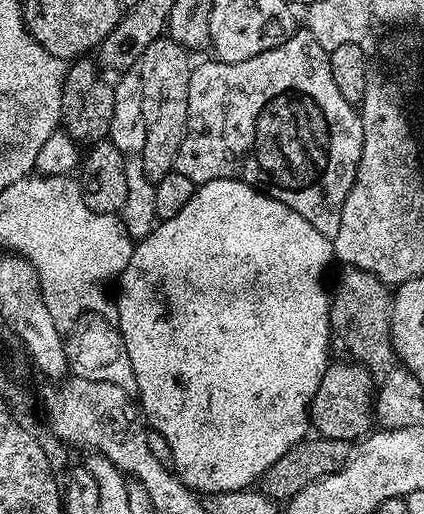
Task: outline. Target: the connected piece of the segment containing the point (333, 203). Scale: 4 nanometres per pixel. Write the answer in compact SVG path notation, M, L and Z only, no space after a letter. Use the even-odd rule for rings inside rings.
M299 29L284 44L272 48L268 52L260 52L260 56L252 56L248 60L239 62L202 62L193 67L190 71L188 84L188 124L186 125L186 135L180 144L178 159L174 165L177 173L188 176L196 184L220 180L221 178L235 178L237 182L247 182L268 194L278 202L283 202L292 212L304 216L316 232L320 232L325 238L333 239L336 232L340 232L340 212L344 208L344 200L348 200L348 194L352 184L356 180L356 172L360 164L360 154L364 148L364 128L362 127L361 113L356 109L355 103L344 100L340 96L340 88L336 88L336 80L332 78L332 64L330 55L324 47L312 36L309 30Z

